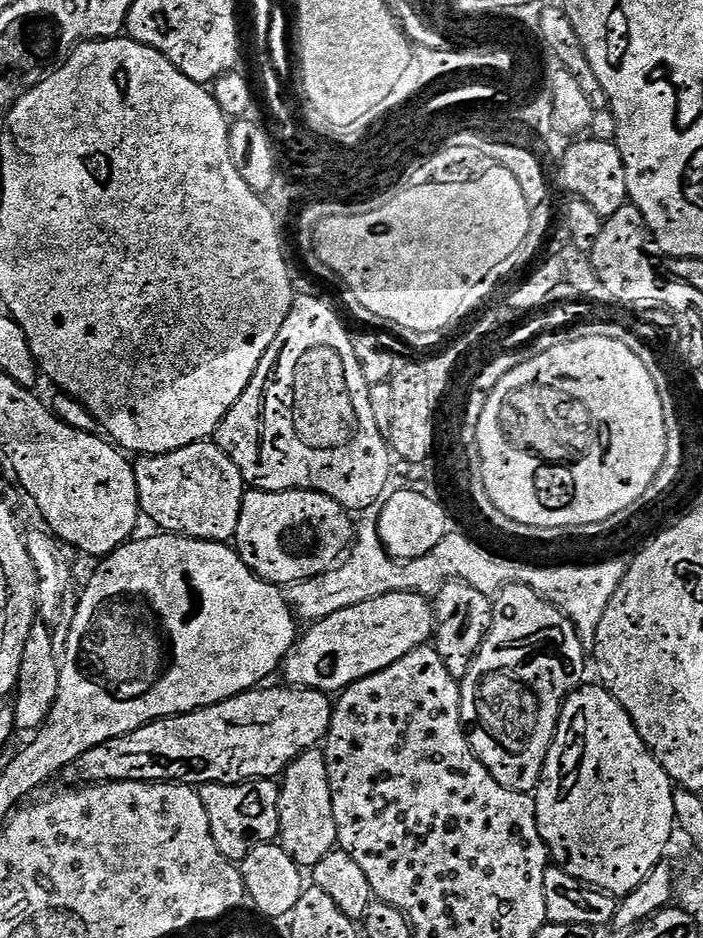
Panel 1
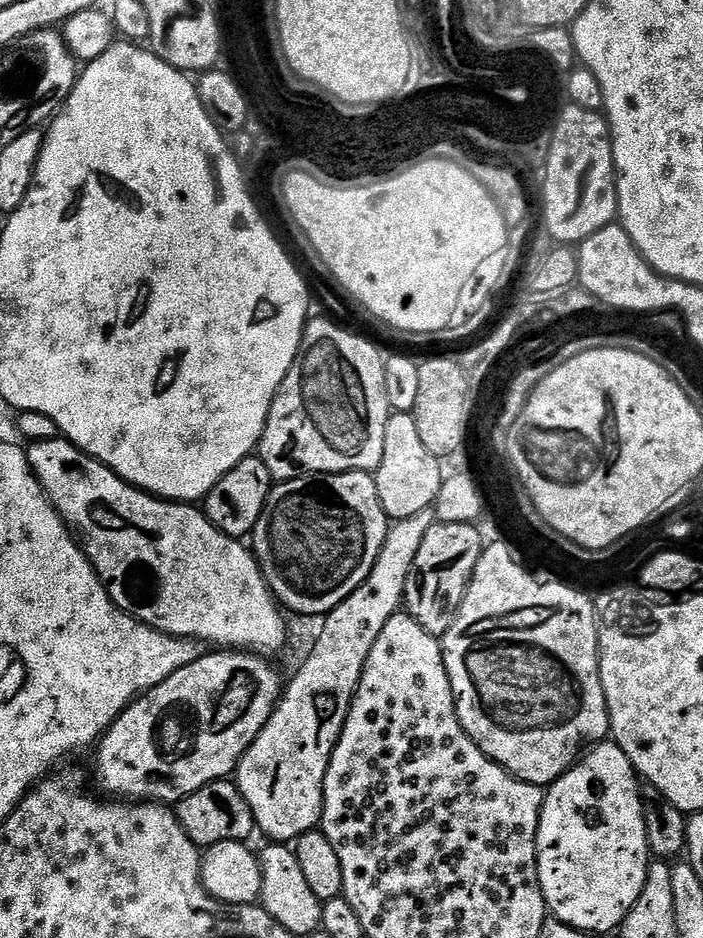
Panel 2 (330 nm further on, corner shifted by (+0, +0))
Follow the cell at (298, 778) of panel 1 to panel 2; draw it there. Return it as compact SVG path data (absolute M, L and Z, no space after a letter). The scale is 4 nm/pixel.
M431 511L414 514L414 518L397 520L388 529L388 537L362 586L350 594L333 612L323 617L320 637L316 645L308 652L304 665L296 672L292 681L287 681L282 695L272 711L272 717L260 731L252 744L244 751L234 773L234 783L239 788L242 798L256 819L256 828L264 831L269 841L295 842L299 836L313 831L320 824L320 816L324 813L324 779L332 752L344 729L344 720L352 705L358 682L362 678L362 670L366 666L366 658L370 658L370 650L374 650L374 642L378 642L378 634L382 634L382 626L395 612L401 611L406 578L410 574L410 566L414 558L418 558L418 546L422 546L422 538L426 538L426 530L434 523Z

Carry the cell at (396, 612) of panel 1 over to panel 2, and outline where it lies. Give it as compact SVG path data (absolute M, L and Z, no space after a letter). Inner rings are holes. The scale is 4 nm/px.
M212 650L201 654L194 662L182 666L166 682L151 688L146 694L132 701L119 716L112 727L100 737L96 752L96 776L100 779L101 793L111 794L124 802L163 802L175 806L184 797L202 790L215 780L231 777L240 765L244 751L252 744L252 739L264 729L272 717L272 711L282 695L282 680L271 668L265 657L255 652L243 650ZM188 712L188 728L192 737L188 748L179 748L172 744L176 732L170 725L164 724L167 716L180 720Z

